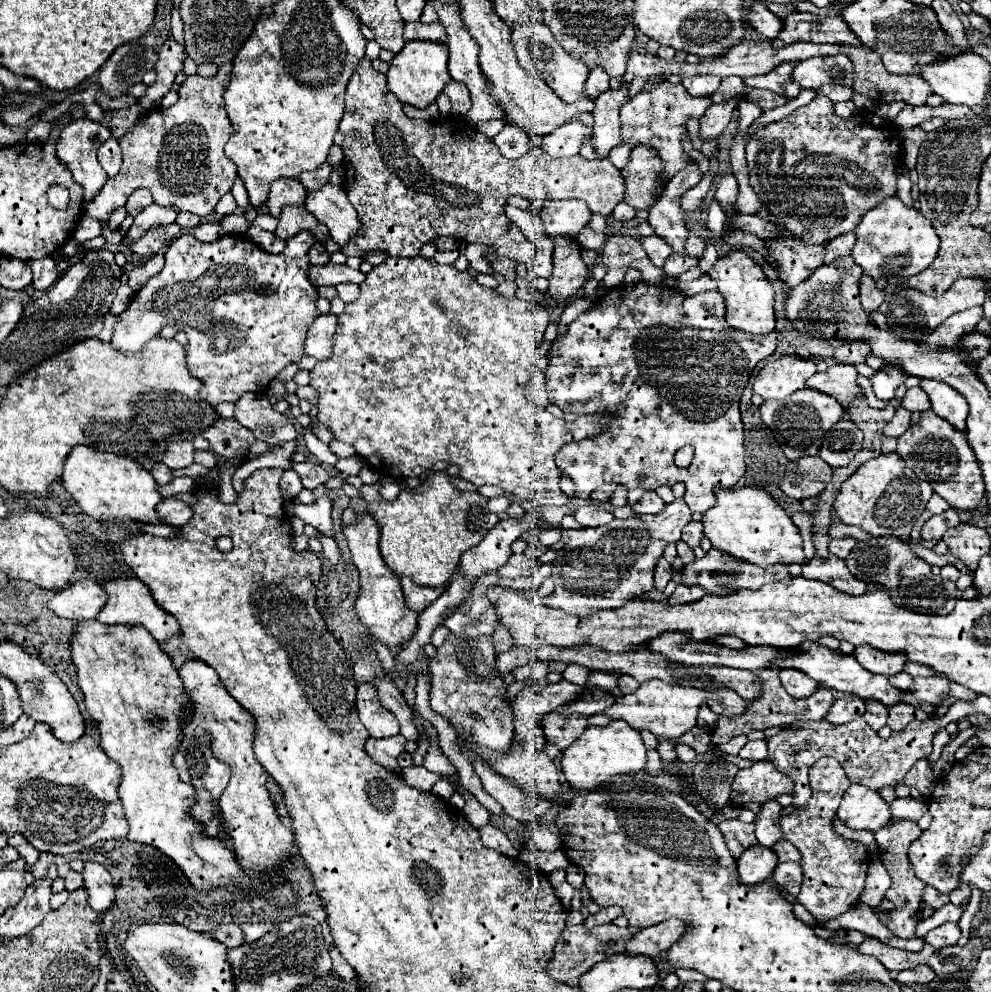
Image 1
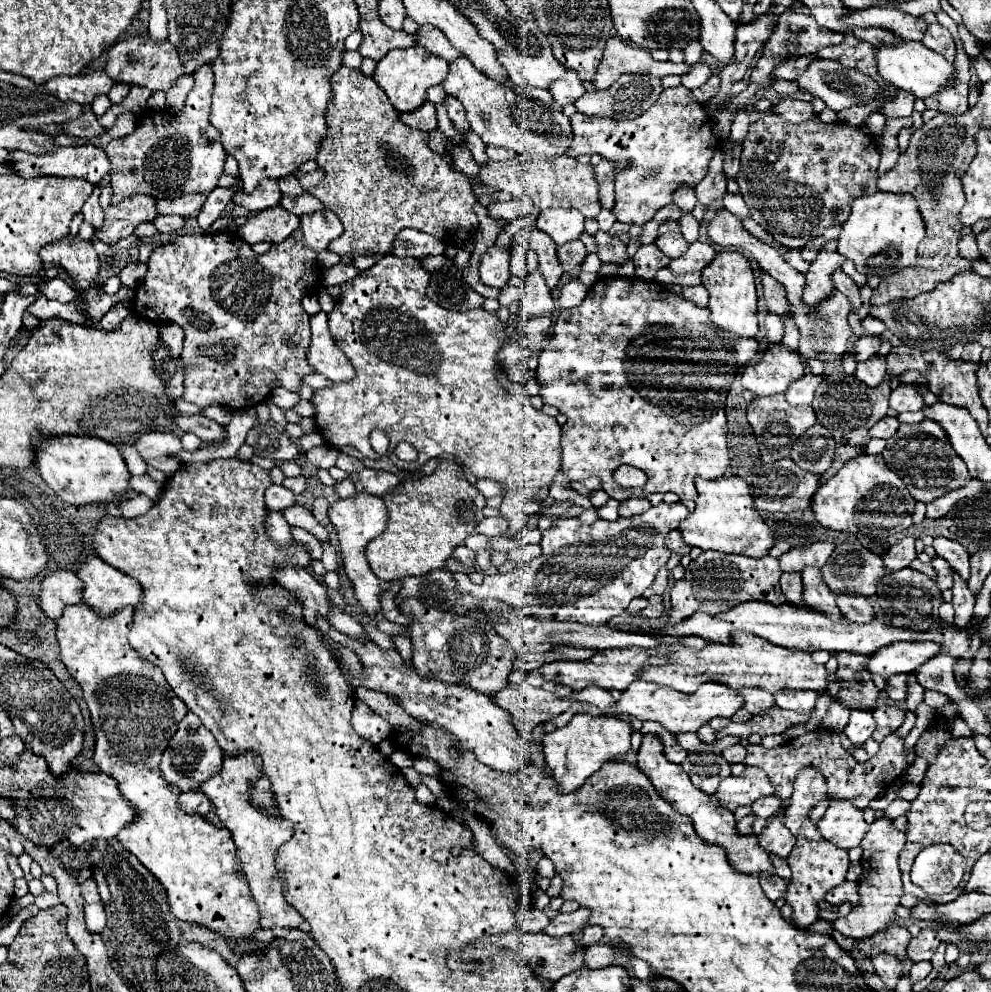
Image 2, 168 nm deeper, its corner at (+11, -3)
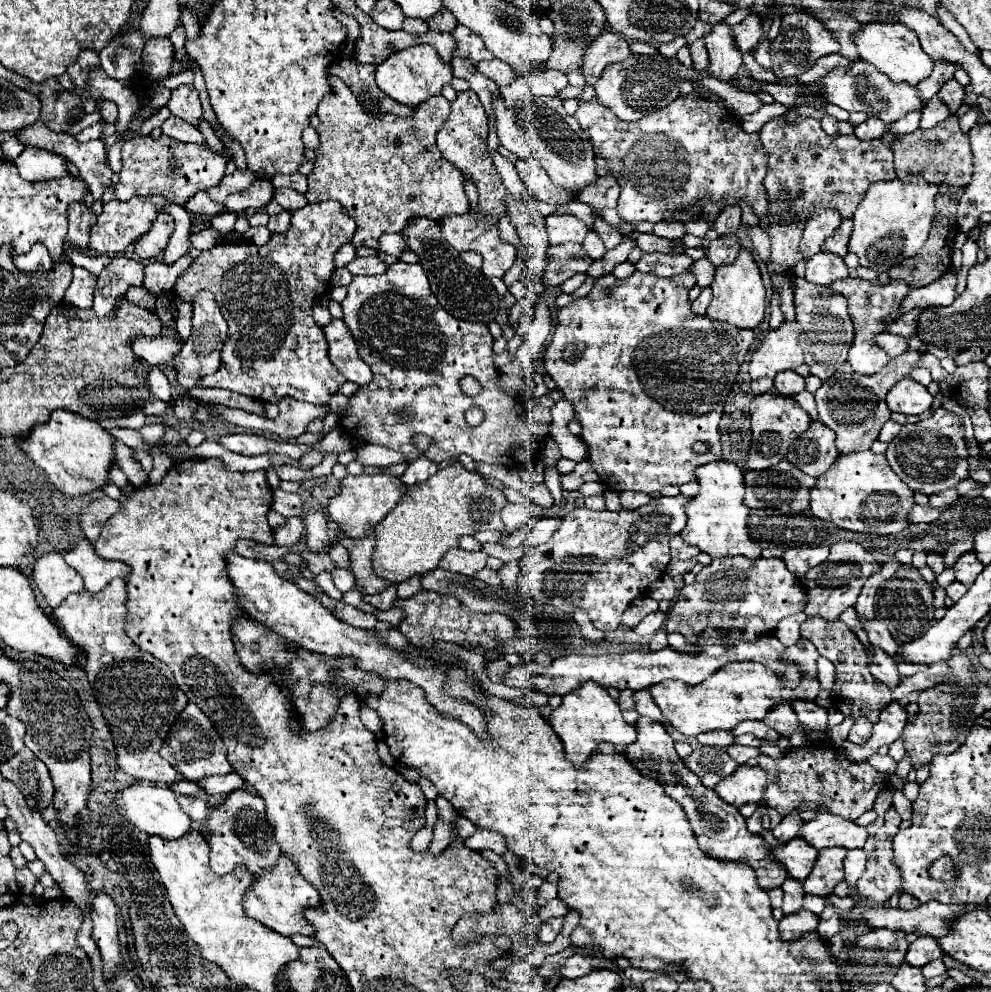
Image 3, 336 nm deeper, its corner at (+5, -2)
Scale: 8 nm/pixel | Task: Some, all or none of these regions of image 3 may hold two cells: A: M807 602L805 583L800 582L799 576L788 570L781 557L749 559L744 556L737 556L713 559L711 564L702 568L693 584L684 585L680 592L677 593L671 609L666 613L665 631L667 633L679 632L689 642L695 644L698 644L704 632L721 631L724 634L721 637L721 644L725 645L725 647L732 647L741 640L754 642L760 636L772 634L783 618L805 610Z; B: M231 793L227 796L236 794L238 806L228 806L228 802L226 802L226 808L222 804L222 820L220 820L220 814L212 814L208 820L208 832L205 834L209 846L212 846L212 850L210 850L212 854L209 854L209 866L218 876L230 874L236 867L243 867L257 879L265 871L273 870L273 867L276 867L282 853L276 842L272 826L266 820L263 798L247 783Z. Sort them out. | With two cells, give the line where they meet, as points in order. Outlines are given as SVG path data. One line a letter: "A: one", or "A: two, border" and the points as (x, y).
A: one
B: one

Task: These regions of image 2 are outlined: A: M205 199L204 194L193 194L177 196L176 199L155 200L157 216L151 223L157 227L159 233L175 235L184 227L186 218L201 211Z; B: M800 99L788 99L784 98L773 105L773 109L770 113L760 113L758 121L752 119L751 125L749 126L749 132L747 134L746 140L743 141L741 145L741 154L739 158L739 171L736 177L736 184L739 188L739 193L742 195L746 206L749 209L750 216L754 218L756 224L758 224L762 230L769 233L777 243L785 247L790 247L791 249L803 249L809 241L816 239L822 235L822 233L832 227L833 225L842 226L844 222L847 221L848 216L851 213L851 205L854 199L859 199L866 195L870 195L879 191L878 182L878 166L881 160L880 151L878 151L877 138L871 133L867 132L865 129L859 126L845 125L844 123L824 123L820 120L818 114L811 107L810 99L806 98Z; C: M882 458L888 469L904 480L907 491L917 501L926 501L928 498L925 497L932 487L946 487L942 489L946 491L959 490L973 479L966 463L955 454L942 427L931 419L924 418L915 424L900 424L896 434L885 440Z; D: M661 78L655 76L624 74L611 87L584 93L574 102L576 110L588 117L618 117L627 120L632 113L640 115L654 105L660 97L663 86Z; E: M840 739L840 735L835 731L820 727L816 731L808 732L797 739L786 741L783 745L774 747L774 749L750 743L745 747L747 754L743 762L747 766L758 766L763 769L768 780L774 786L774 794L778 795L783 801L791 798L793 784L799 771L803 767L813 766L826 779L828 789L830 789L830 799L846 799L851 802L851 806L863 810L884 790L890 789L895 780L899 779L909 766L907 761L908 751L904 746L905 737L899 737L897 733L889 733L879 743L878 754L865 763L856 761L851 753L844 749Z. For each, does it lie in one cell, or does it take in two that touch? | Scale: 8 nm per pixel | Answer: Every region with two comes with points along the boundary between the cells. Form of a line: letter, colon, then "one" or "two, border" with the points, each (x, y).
A: two, border (157, 216), (174, 213), (181, 214), (185, 218)
B: two, border (814, 113), (811, 117), (797, 123), (771, 114)
C: one
D: one
E: one

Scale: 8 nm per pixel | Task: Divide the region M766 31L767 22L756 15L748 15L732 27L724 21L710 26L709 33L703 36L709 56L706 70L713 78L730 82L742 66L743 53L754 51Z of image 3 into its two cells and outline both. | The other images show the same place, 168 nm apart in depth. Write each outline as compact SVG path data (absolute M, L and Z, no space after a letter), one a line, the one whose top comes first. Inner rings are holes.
M748 15L742 22L731 27L731 33L735 38L735 45L741 52L754 51L757 44L765 38L767 22L756 15Z
M724 21L710 26L710 31L703 36L703 41L709 56L706 70L713 78L727 83L736 78L742 66L743 52L735 45L731 27Z

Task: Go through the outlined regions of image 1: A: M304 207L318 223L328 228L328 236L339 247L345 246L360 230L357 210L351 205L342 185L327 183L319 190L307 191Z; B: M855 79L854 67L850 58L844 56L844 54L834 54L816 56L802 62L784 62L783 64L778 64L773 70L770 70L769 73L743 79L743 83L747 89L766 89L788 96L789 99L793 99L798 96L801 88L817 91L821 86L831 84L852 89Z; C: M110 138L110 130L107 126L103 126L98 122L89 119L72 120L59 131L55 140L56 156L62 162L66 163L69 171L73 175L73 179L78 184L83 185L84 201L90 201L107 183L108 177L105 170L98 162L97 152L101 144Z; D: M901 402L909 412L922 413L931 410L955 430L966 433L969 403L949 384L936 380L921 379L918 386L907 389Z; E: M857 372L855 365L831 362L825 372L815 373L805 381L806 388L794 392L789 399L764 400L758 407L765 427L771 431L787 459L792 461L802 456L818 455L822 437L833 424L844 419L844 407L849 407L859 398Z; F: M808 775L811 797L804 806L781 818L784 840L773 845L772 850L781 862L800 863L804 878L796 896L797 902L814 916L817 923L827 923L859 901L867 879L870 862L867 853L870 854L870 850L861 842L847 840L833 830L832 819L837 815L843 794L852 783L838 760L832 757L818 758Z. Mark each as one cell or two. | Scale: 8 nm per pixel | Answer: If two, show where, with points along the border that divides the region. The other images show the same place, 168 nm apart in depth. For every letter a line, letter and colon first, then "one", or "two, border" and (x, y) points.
A: one
B: two, border (797, 62), (792, 70), (792, 79), (801, 87)
C: one
D: two, border (918, 386), (926, 393), (930, 409)
E: two, border (806, 388), (808, 387), (830, 395), (843, 407)
F: two, border (784, 839), (786, 838), (794, 845), (800, 854), (800, 863)

